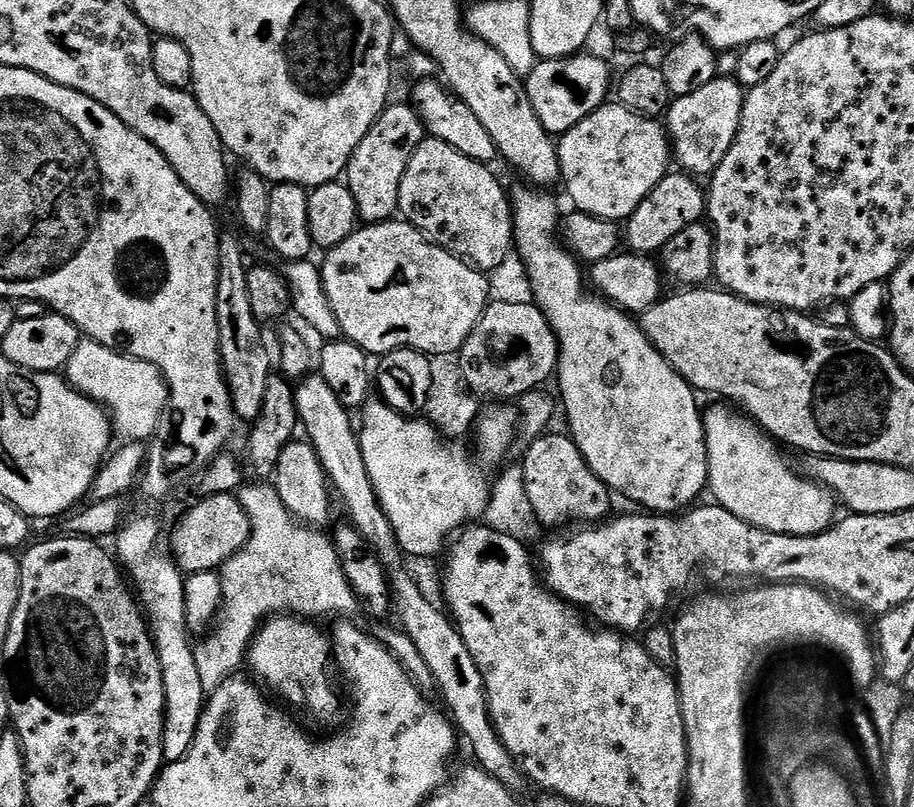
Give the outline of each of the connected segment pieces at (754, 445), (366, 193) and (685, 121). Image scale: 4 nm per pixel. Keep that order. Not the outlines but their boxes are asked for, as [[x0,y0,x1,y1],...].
[[703,402,838,536],[346,102,425,225],[666,74,745,178]]

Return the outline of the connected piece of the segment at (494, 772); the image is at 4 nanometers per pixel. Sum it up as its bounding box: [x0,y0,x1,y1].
[294,374,522,790]

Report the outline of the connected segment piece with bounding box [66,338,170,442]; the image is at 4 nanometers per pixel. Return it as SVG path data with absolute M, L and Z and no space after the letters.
M84 338L74 350L66 365L66 379L76 391L83 396L89 396L92 401L105 409L110 417L110 423L115 435L124 442L147 442L156 435L156 423L160 420L162 410L168 404L169 391L159 370L150 362L136 360L115 352L112 348L102 346L98 342Z

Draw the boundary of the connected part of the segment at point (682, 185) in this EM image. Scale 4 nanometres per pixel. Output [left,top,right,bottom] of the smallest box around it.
[622,171,706,254]

